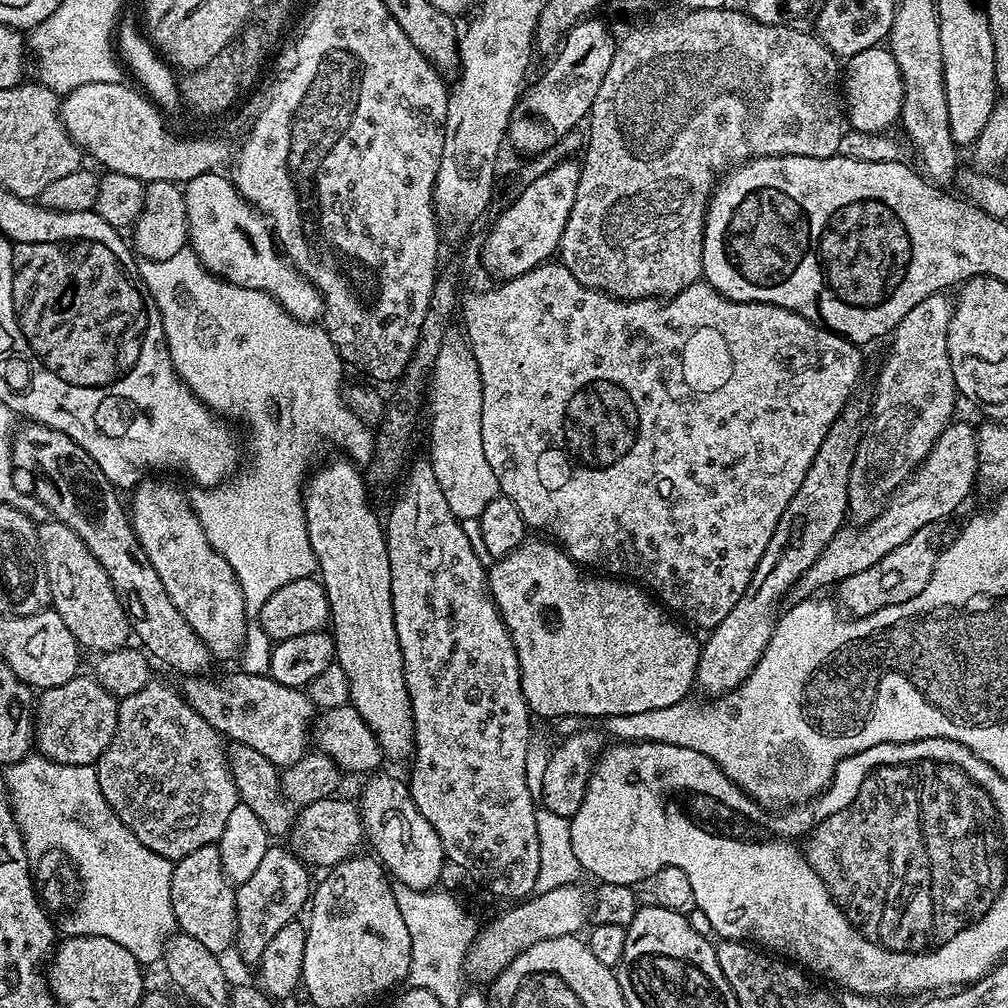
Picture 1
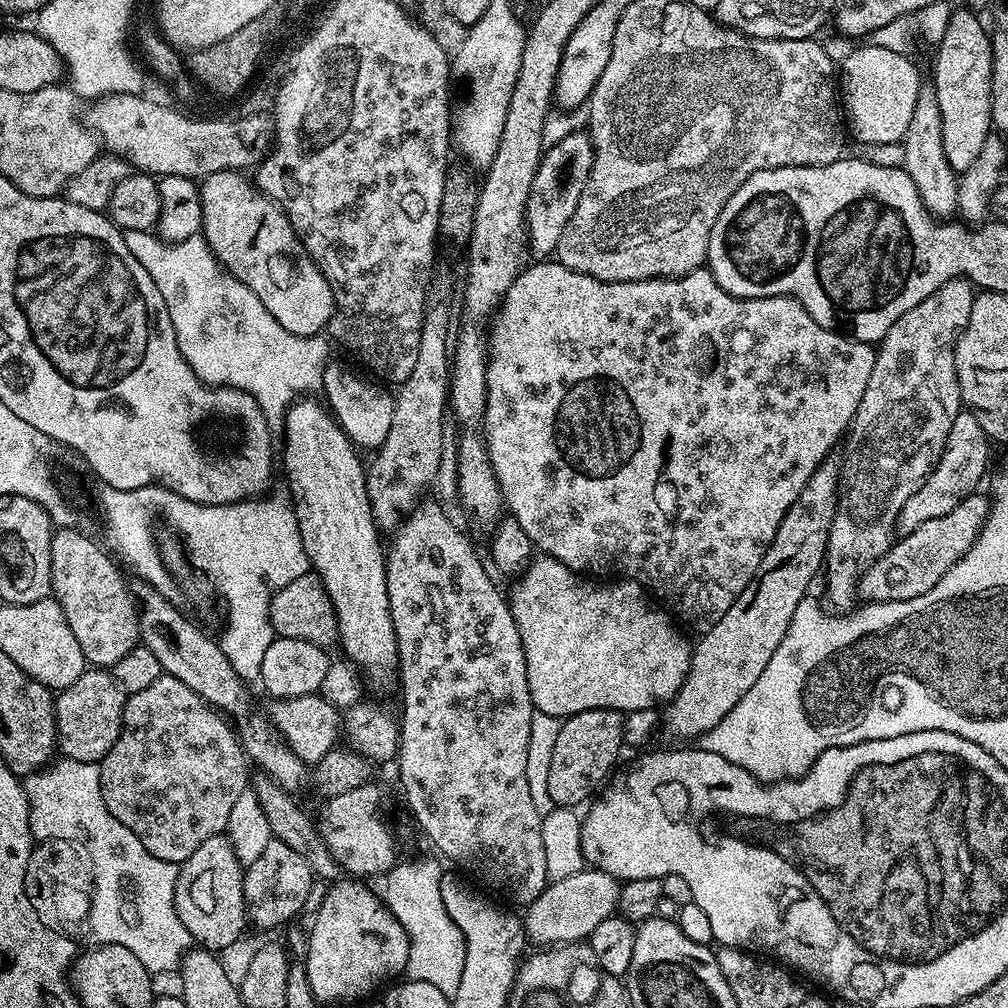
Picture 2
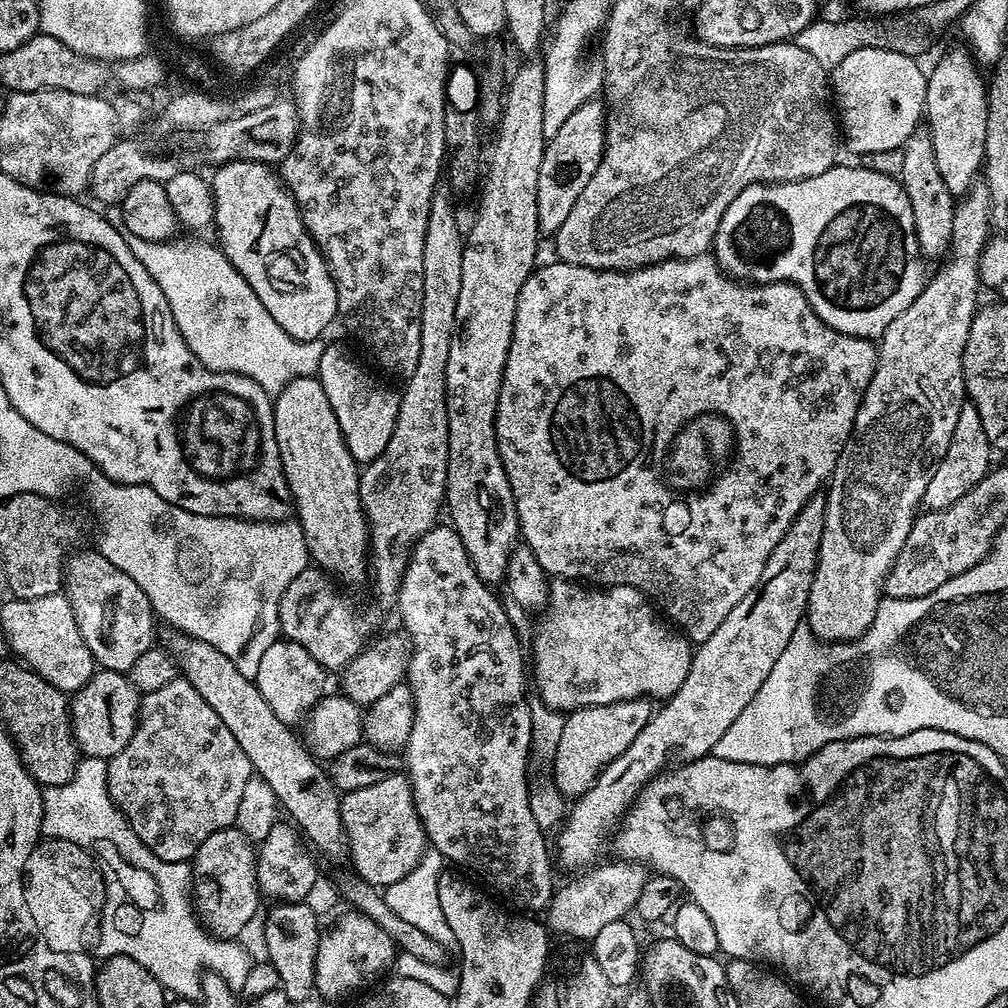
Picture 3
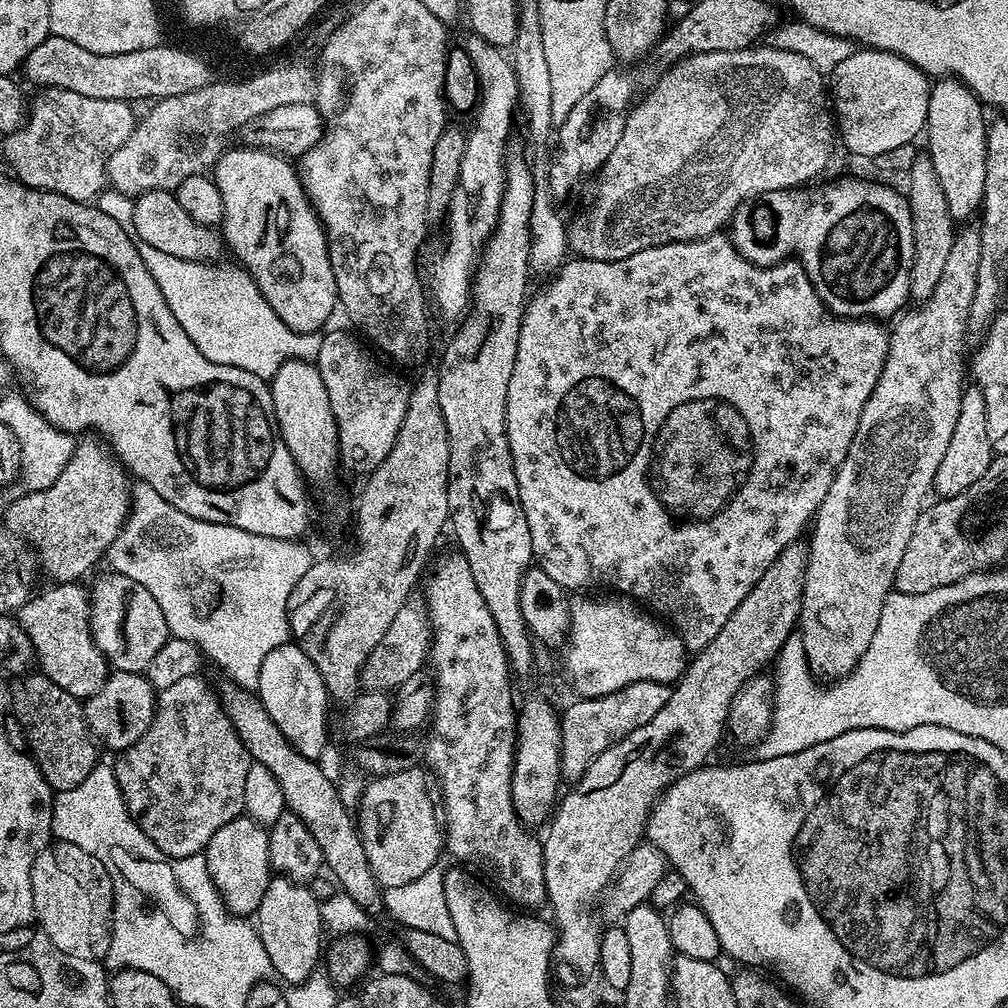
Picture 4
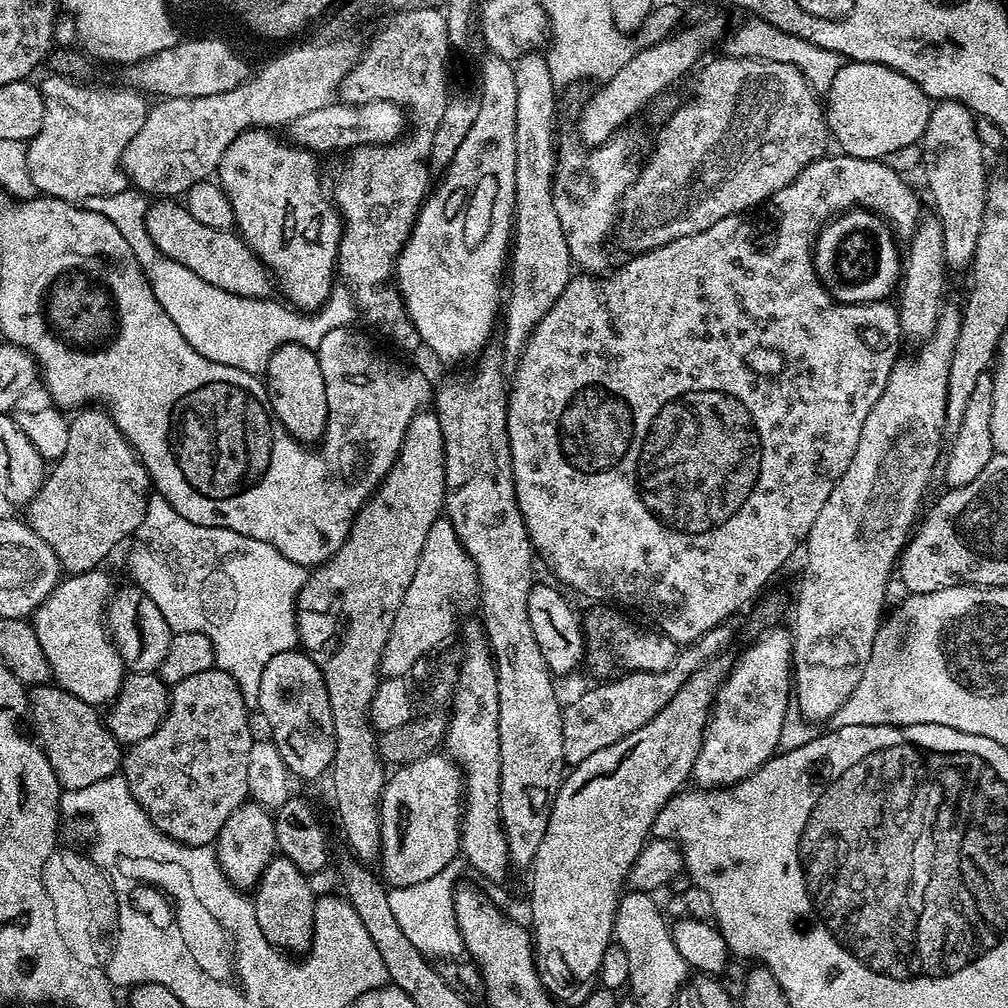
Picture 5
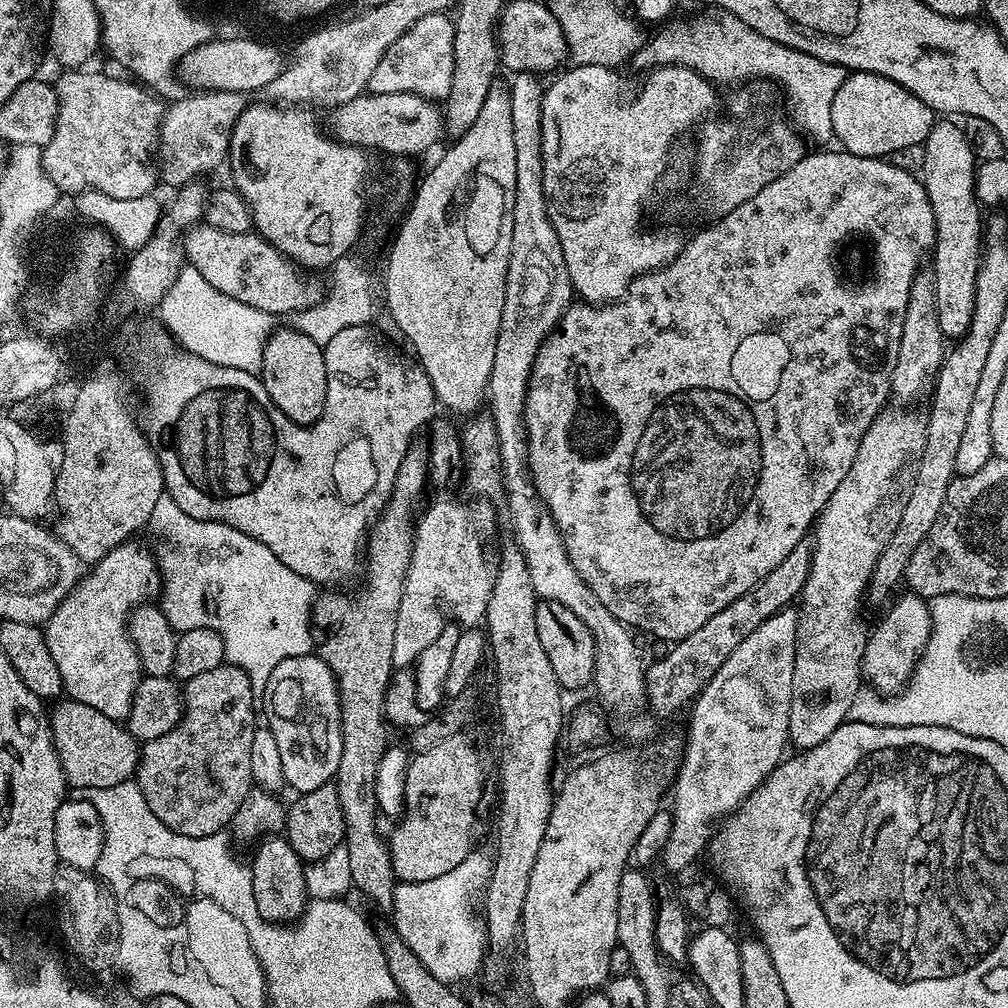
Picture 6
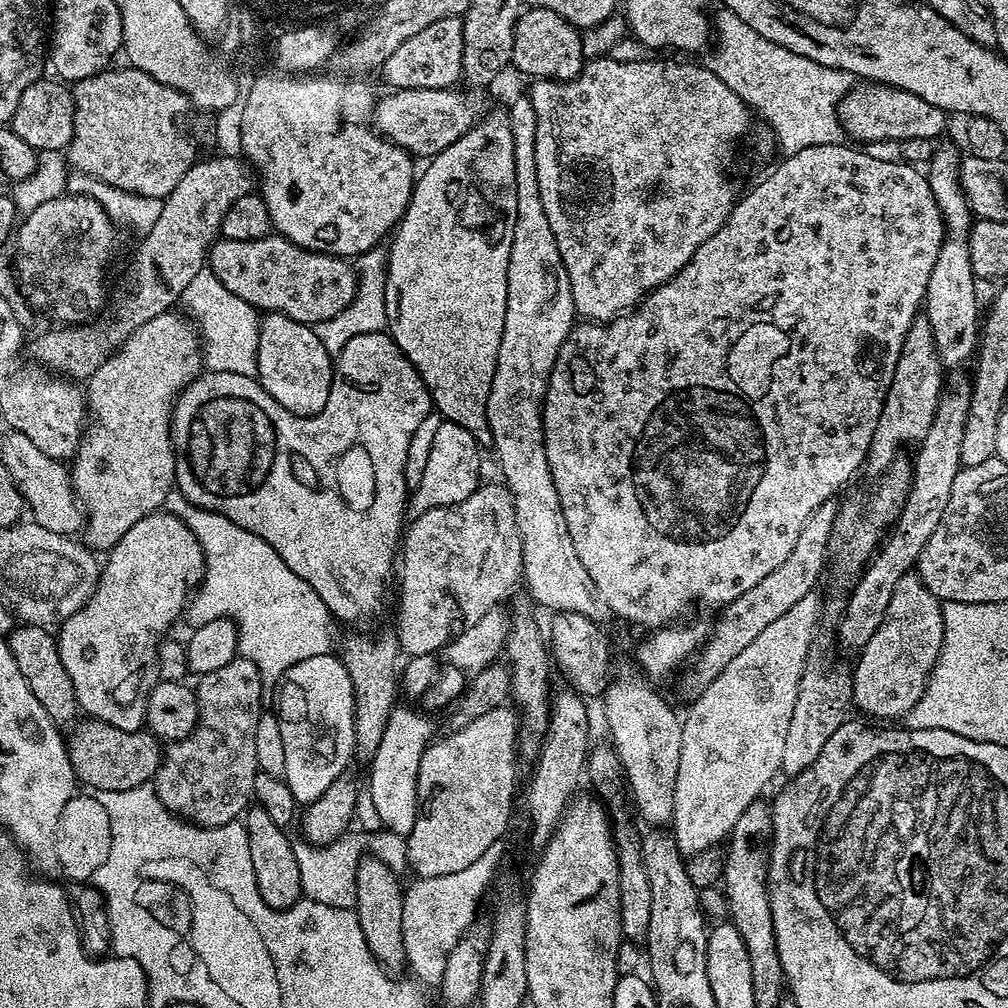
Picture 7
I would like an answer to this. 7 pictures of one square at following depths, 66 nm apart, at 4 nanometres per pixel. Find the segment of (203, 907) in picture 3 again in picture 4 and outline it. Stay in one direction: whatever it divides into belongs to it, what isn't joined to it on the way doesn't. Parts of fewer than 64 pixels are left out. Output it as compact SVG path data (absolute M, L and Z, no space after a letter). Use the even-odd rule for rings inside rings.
M246 814L235 816L230 822L226 822L226 826L221 826L214 833L214 838L210 838L202 855L208 864L210 878L218 894L224 899L228 911L241 918L248 918L256 913L273 875L268 828L257 820L251 820Z

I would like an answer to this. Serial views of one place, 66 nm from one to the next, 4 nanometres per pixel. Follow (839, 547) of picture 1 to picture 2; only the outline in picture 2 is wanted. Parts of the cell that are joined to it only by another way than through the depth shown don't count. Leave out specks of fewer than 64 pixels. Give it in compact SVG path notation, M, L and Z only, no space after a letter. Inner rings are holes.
M962 410L954 418L954 426L950 426L950 434L946 438L944 453L940 461L933 468L922 487L908 499L906 516L912 522L921 524L930 518L942 518L942 514L950 514L954 506L958 506L964 499L973 495L988 468L988 435L982 430L975 412Z

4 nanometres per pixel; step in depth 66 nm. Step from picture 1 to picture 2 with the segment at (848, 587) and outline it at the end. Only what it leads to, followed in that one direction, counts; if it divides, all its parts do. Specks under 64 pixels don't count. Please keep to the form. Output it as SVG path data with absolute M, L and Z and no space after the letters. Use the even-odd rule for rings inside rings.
M973 494L954 506L950 514L942 514L942 518L930 518L926 522L916 524L909 536L895 541L888 553L875 560L867 573L866 580L872 583L871 599L877 604L882 602L902 602L910 598L918 598L926 594L968 553L974 545L988 518L990 509L989 497Z

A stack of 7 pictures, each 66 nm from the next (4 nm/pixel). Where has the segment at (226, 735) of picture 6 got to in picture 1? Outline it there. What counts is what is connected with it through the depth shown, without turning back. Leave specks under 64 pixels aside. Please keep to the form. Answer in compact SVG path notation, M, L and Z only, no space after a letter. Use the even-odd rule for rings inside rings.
M150 682L146 686L142 686L142 690L138 690L138 694L130 694L119 701L118 726L114 726L114 738L110 738L110 746L106 746L104 753L96 759L94 767L100 793L112 814L129 828L134 834L134 838L138 838L138 842L142 842L142 846L154 850L154 854L158 854L162 858L175 862L186 858L186 854L194 854L194 850L202 850L202 846L219 842L222 838L222 830L226 830L226 821L230 818L230 814L238 802L238 797L234 778L231 777L231 771L228 768L225 749L222 746L220 749L220 743L222 743L220 733L214 730L214 726L210 726L210 722L206 722L206 718L202 718L202 714L198 714L198 710L189 706L187 700L177 689L175 692L168 684L156 683Z

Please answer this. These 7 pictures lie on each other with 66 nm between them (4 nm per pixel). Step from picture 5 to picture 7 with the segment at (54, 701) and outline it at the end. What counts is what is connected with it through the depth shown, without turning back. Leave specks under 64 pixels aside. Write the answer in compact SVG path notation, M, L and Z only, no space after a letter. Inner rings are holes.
M82 720L71 729L72 733L67 733L66 743L74 774L83 787L84 784L88 787L85 789L130 790L149 783L155 777L160 769L162 744L151 732L118 730L118 726L110 726L101 720Z

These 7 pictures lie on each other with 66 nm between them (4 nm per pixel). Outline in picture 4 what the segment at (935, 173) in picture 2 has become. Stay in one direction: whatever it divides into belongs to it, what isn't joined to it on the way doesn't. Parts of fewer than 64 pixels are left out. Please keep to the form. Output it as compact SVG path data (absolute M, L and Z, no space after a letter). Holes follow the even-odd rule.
M926 154L917 155L916 161L906 173L906 180L908 180L906 199L912 215L914 242L908 294L913 301L923 302L930 298L930 294L934 294L934 286L938 286L938 278L942 278L942 269L946 266L946 254L950 254L950 246L954 246L957 229L954 227L950 208L946 206L946 194L938 183L938 174L934 174L932 159Z

